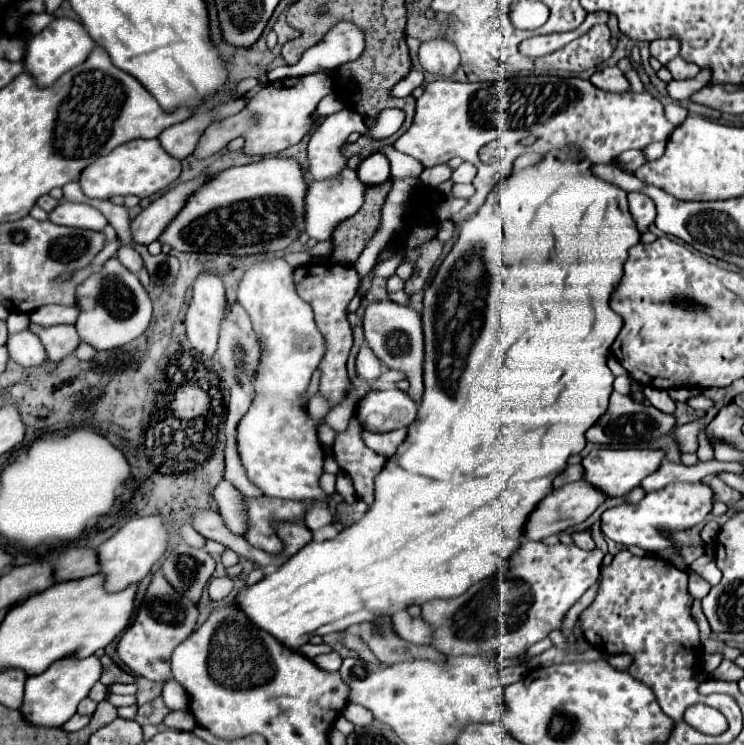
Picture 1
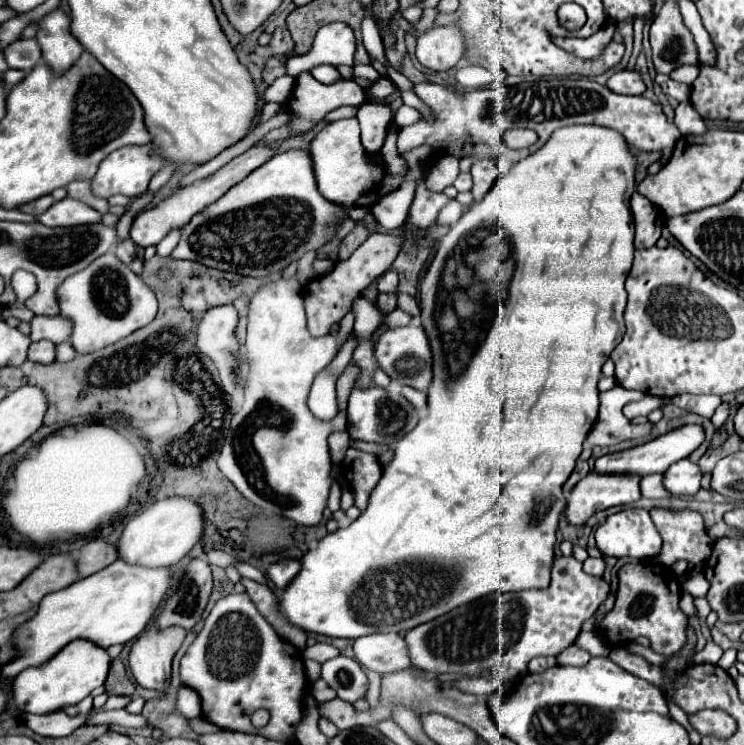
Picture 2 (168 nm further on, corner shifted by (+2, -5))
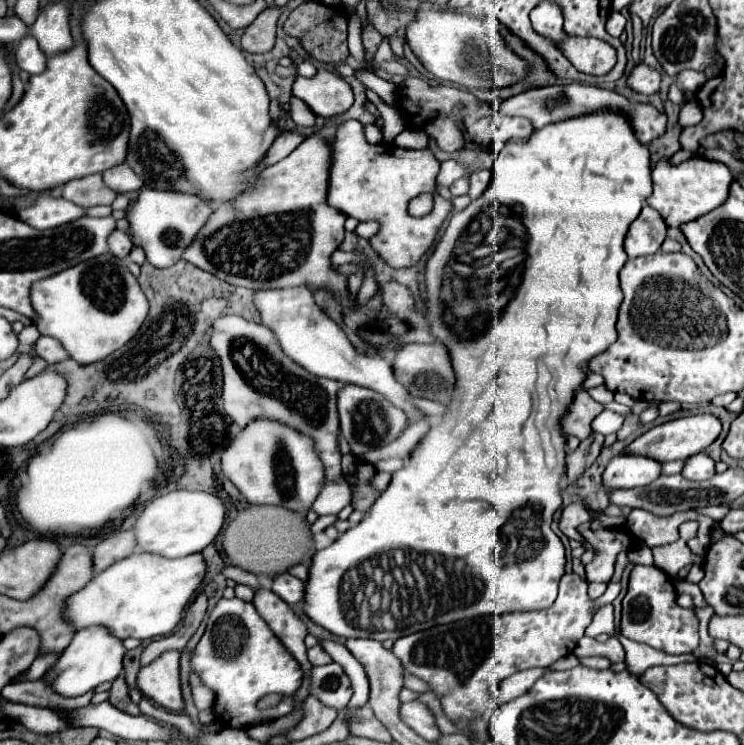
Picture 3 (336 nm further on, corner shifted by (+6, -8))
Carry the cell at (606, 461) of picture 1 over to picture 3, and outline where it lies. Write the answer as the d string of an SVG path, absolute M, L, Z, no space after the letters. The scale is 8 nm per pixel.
M695 414L677 420L669 420L661 426L653 426L649 432L633 440L625 450L631 454L649 454L649 458L657 458L659 462L671 460L687 460L693 454L703 452L717 436L721 434L721 420L713 414Z

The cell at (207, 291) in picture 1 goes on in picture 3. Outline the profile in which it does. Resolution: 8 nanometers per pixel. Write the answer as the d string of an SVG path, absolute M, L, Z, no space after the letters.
M221 316L213 324L211 346L223 362L223 406L237 426L245 428L257 418L269 418L297 430L303 436L309 436L315 442L317 456L325 468L323 484L339 482L343 472L337 442L341 432L337 416L337 390L345 384L309 374L283 354L269 328L241 316Z

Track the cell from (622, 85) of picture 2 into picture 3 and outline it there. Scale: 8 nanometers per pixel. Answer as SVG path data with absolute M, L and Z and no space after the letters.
M639 64L629 76L629 86L641 94L655 94L661 86L661 74L651 66Z

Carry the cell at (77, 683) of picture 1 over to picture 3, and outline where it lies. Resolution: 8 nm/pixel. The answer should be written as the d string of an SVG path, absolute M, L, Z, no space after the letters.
M91 626L85 630L79 630L71 644L61 652L61 658L57 664L45 674L45 678L51 682L51 686L61 696L79 696L87 690L99 686L101 682L115 680L123 670L123 656L125 656L123 640L113 638L105 626Z

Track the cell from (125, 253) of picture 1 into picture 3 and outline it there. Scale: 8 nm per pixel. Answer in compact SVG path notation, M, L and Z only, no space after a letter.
M117 228L109 234L107 244L109 244L109 250L111 250L117 258L125 258L125 256L131 252L131 248L133 248L131 238L129 238L123 230L117 230Z

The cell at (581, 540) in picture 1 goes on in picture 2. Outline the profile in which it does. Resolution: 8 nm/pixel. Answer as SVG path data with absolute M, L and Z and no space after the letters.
M587 557L587 559L583 561L583 567L585 567L585 571L591 573L591 575L603 575L603 567L605 567L605 563L603 563L601 557L599 557L599 559L595 559L595 557Z

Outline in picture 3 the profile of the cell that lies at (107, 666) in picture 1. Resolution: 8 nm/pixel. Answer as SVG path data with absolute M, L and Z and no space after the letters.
M119 676L119 678L113 682L109 702L111 702L115 708L119 708L119 710L123 710L123 712L127 712L127 714L133 714L133 716L139 716L139 714L141 714L141 712L139 712L139 706L133 704L131 698L129 698L127 684L125 684L123 676Z

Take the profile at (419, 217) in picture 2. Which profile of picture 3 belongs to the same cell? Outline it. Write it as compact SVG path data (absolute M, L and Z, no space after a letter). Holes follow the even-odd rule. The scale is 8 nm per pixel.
M347 120L339 126L333 140L333 166L329 180L329 204L341 210L347 216L357 218L359 222L375 220L379 222L379 232L373 236L371 248L391 266L391 268L409 268L415 266L421 256L433 246L435 236L451 212L451 200L445 200L437 194L435 178L439 172L439 162L429 148L409 150L381 142L369 144L363 134L363 126L357 120ZM419 194L433 194L435 206L431 214L423 218L413 218L407 212L411 198Z

